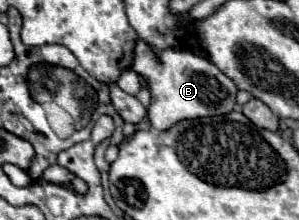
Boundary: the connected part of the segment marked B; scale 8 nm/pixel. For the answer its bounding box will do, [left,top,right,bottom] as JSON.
[133,39,237,131]

